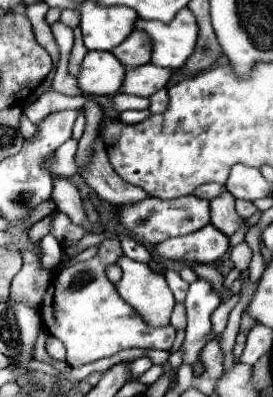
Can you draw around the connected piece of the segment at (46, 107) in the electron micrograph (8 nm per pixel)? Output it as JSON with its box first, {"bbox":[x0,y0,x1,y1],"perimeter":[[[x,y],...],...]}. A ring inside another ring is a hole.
{"bbox":[23,89,87,123],"perimeter":[[[45,89],[45,93],[41,93],[41,97],[37,101],[27,105],[27,109],[23,109],[23,113],[27,113],[27,119],[31,123],[39,123],[39,119],[43,119],[49,113],[67,109],[81,109],[85,101],[87,100],[83,95],[66,96],[53,91],[53,89]]]}

